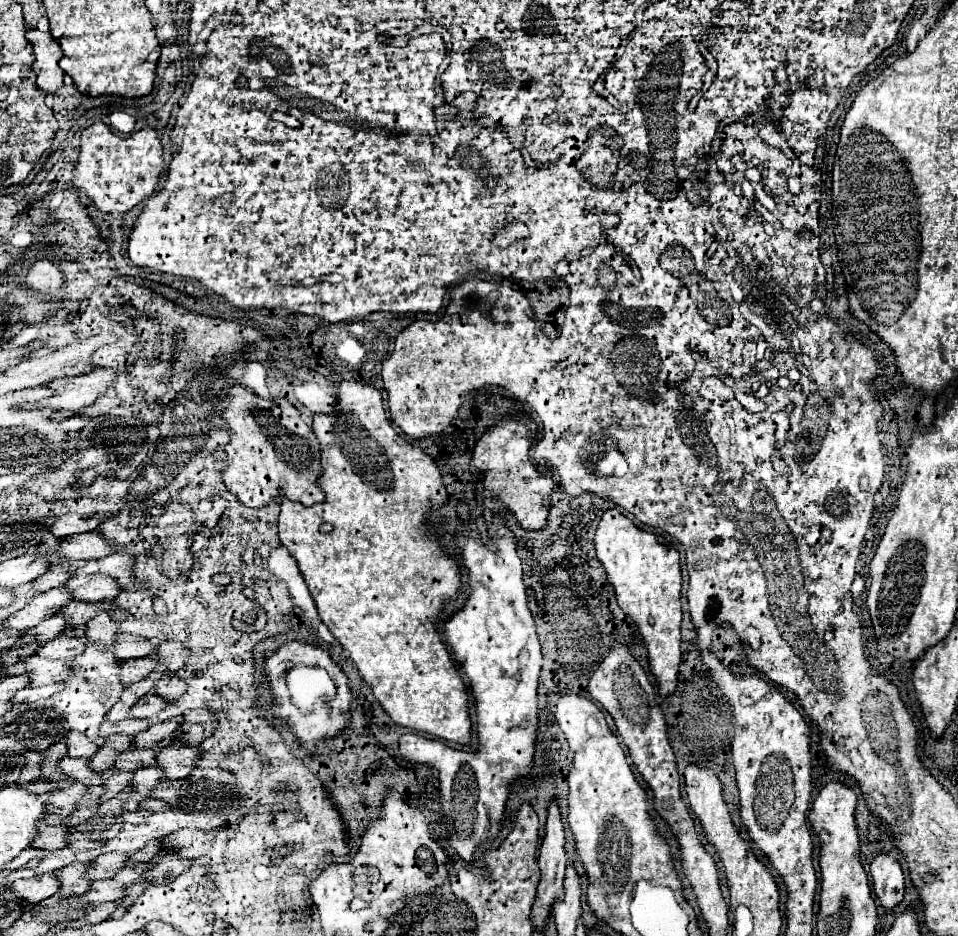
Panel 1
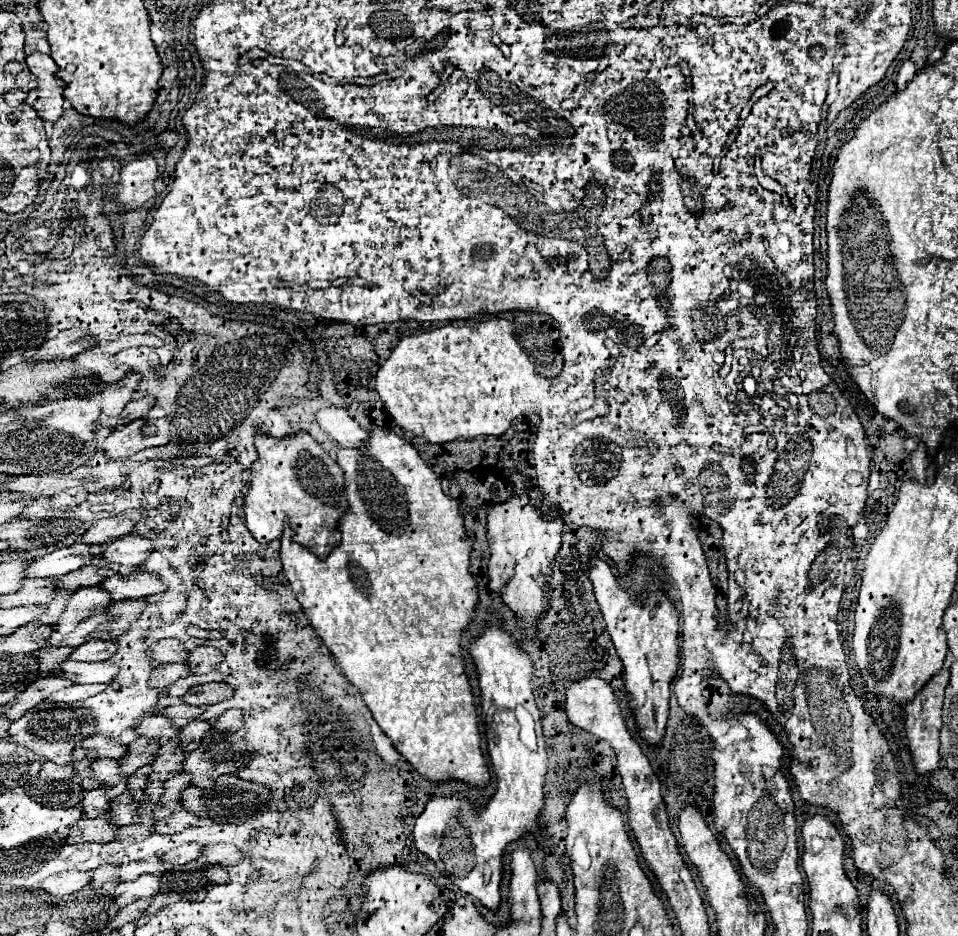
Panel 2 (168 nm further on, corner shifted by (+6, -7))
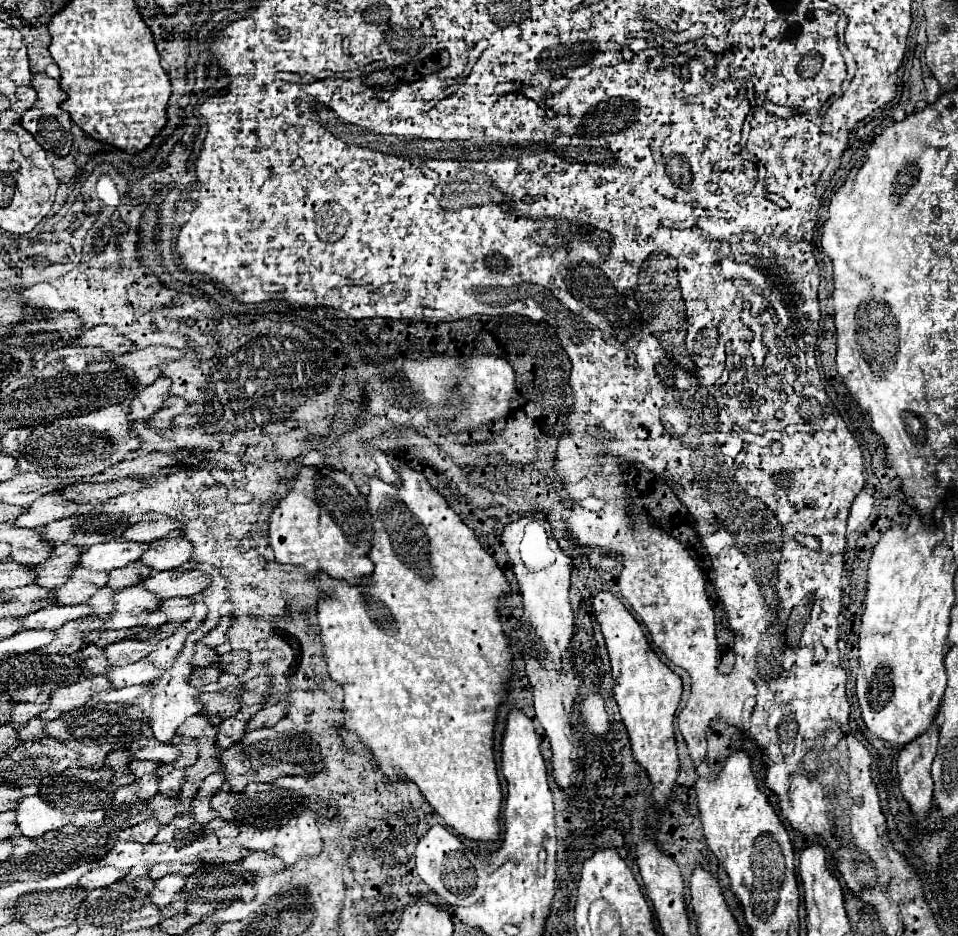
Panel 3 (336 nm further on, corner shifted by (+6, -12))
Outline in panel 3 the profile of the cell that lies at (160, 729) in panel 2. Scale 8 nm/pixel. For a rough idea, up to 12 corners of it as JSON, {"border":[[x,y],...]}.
{"border":[[195,715],[179,727],[177,735],[193,739],[217,737],[207,715]]}

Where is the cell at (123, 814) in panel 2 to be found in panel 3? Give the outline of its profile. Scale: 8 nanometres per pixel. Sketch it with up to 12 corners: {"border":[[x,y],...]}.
{"border":[[179,797],[151,799],[155,817],[167,825],[177,815]]}

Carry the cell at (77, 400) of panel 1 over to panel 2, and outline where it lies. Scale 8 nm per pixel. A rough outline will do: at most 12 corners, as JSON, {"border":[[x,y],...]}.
{"border":[[139,374],[107,384],[101,414],[119,416],[135,396]]}

